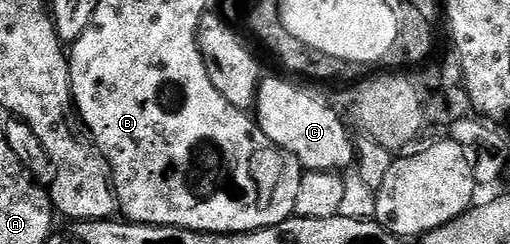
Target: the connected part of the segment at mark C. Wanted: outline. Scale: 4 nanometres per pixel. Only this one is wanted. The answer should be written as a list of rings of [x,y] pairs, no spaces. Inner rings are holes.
[[[266,75],[259,87],[257,87],[257,102],[255,105],[255,119],[258,126],[263,130],[263,134],[267,134],[267,138],[271,138],[271,142],[276,144],[278,148],[283,152],[288,152],[291,156],[297,157],[298,164],[301,165],[302,169],[311,171],[311,172],[335,172],[340,173],[342,170],[346,169],[348,166],[352,165],[355,160],[355,140],[349,135],[351,135],[350,129],[347,127],[344,120],[341,119],[340,116],[337,115],[336,112],[333,111],[332,107],[328,103],[325,104],[321,100],[316,100],[315,97],[312,96],[309,92],[304,92],[301,88],[296,88],[295,85],[292,84],[294,81],[292,79],[289,80],[280,80],[277,76],[269,76]]]

